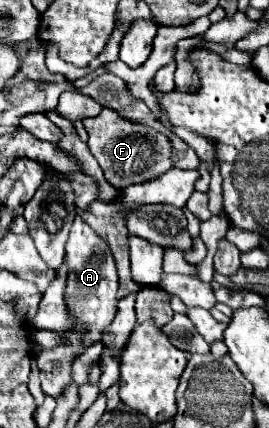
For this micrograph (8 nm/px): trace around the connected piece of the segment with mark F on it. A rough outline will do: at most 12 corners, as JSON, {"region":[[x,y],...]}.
{"region":[[119,112],[83,120],[115,188],[173,168],[169,138],[145,138]]}

